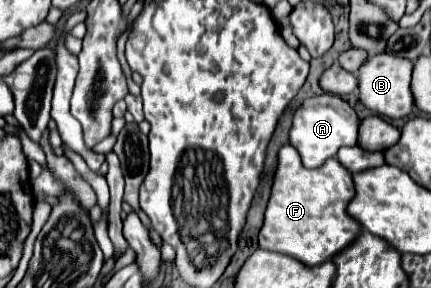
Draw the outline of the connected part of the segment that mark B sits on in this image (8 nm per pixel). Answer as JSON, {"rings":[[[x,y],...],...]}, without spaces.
{"rings":[[[391,54],[373,56],[367,64],[363,64],[357,72],[357,88],[359,88],[359,102],[369,108],[373,114],[387,116],[387,118],[405,118],[413,112],[415,104],[411,98],[411,70],[413,62],[405,58],[397,58]]]}

